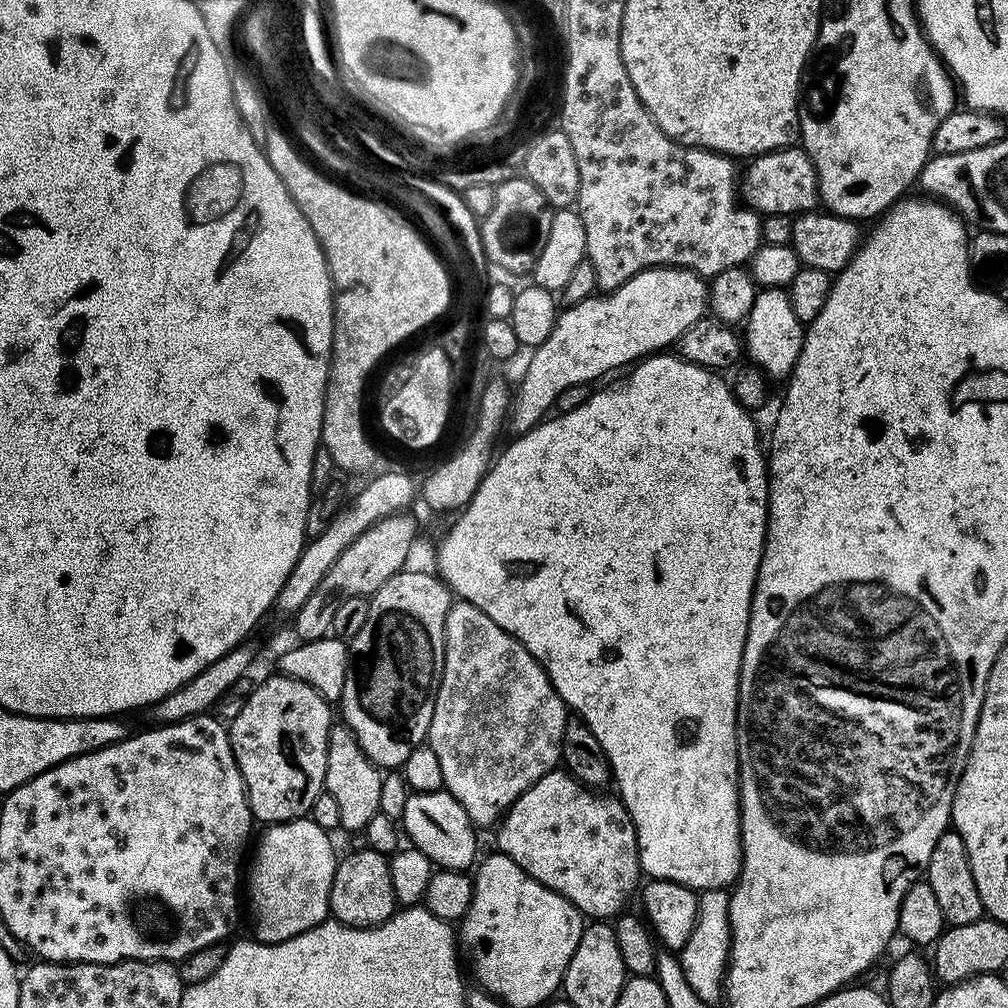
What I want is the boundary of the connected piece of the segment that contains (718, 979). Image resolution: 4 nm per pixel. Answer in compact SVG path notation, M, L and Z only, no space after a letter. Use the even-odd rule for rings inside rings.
M710 888L699 893L700 909L694 930L690 934L690 942L679 949L678 959L686 974L686 982L690 982L694 994L705 1000L710 1006L715 1005L722 996L722 985L728 966L728 957L732 946L732 928L728 925L729 893L722 888Z

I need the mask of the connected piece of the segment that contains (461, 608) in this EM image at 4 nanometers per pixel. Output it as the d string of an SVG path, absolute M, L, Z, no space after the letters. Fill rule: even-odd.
M453 603L452 609L444 619L444 669L442 670L442 682L438 686L438 698L434 702L434 714L430 718L430 730L426 744L427 747L434 750L434 754L438 754L438 762L442 765L444 788L458 801L462 810L466 810L466 814L472 819L472 823L477 829L483 830L488 827L491 829L508 811L508 807L529 786L538 782L538 778L553 771L561 763L562 734L568 723L570 723L569 709L565 708L562 698L554 690L550 678L544 672L544 667L528 653L526 646L522 646L510 634L506 634L501 621L486 618L486 614L482 614L482 610L478 610L473 604Z

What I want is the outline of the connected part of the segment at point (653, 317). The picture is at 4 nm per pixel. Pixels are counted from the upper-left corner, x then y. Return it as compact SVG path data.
M661 266L634 274L634 278L630 278L613 292L593 294L582 302L569 304L557 315L554 330L550 330L550 338L531 349L528 369L519 382L524 388L548 388L548 400L555 405L561 399L560 395L575 384L588 384L615 368L627 369L645 356L671 349L682 333L694 326L694 322L705 319L710 308L708 290L705 277L689 268Z

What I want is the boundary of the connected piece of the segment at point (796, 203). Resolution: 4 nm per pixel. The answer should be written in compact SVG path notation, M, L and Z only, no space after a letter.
M803 147L780 148L755 157L748 169L743 169L738 192L747 207L759 212L761 217L786 214L797 217L801 212L811 212L820 204L820 187L816 167Z

